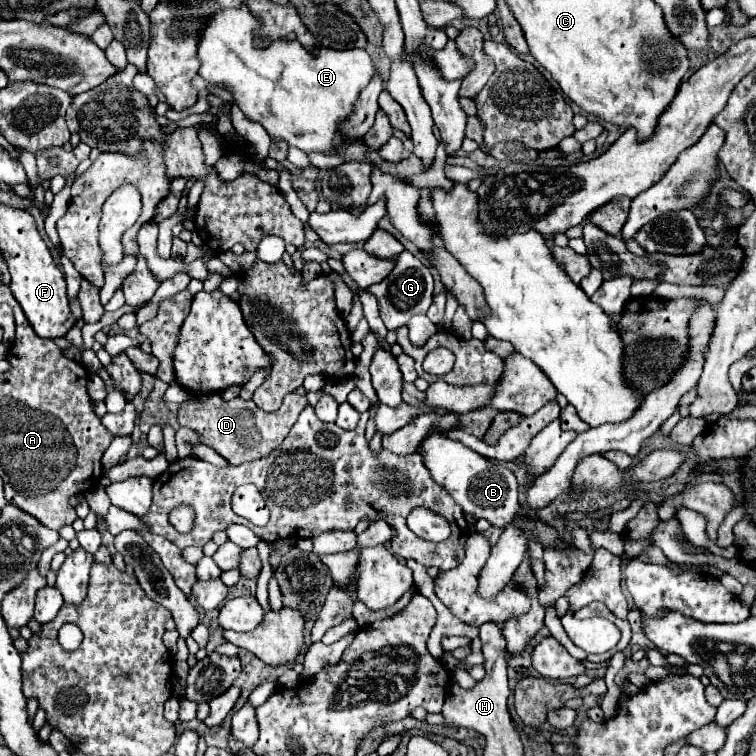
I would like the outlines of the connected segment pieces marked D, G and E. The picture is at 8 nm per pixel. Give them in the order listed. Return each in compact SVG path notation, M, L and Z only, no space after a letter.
M296 391L292 395L286 395L282 407L274 413L260 411L258 407L254 407L252 401L242 401L240 397L236 397L232 401L224 401L224 405L212 403L216 399L218 397L210 397L206 403L202 403L202 401L182 403L178 409L178 423L182 427L194 429L200 435L200 443L212 447L230 465L250 463L250 461L262 459L264 455L270 455L274 449L278 449L282 439L288 435L288 431L296 423L300 411L308 405L306 395L300 395Z
M404 251L396 259L394 271L384 281L368 287L368 291L372 295L376 295L376 299L378 299L380 317L382 317L386 329L394 331L400 325L406 325L412 315L428 311L428 307L432 303L432 275L430 275L430 267L424 265L420 259L416 259L412 253Z
M246 7L216 13L200 37L200 77L210 83L226 83L244 115L258 121L272 137L304 153L320 151L334 155L336 123L352 111L359 93L376 73L372 55L364 49L320 49L318 57L312 59L298 41L288 43L284 39L262 49L252 43L252 29L256 27L260 23Z

